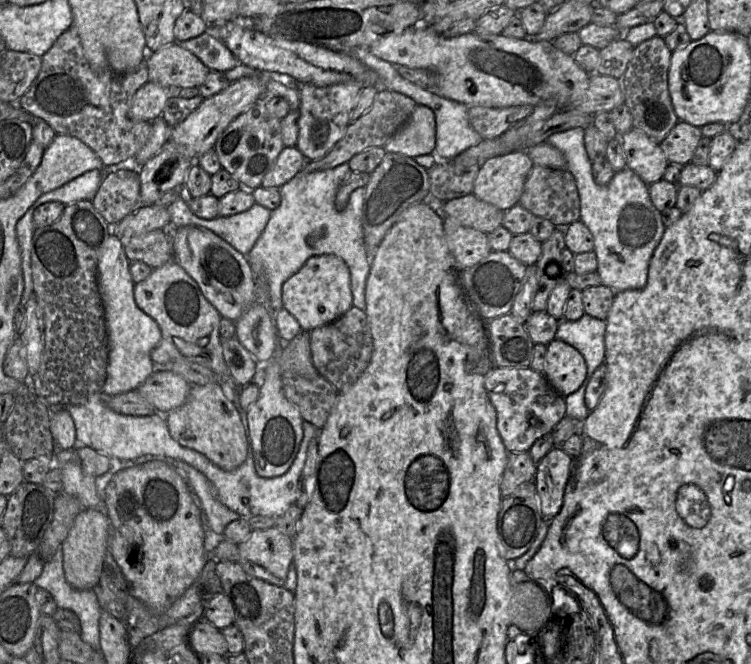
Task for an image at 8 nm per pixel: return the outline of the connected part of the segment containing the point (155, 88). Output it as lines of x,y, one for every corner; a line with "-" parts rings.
148,81
135,93
130,116
138,121
148,121
162,117
166,102
171,95
171,90

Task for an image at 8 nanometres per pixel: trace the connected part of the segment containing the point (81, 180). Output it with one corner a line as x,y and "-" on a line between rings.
126,160
101,169
89,170
63,186
41,195
29,209
33,211
37,205
53,201
60,202
65,206
82,200
92,202
105,174
125,168
138,169
134,161

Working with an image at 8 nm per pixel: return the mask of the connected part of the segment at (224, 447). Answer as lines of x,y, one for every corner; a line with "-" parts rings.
227,382
191,385
186,401
165,415
170,436
182,447
194,450
224,471
234,471
246,460
249,439
235,405
226,397

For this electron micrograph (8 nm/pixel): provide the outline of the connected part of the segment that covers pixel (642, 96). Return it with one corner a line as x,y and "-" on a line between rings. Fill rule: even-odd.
656,35
635,46
626,71
620,78
624,104
632,116
632,128
643,132
659,144
679,121
668,89
671,55
672,51
665,44
664,38

